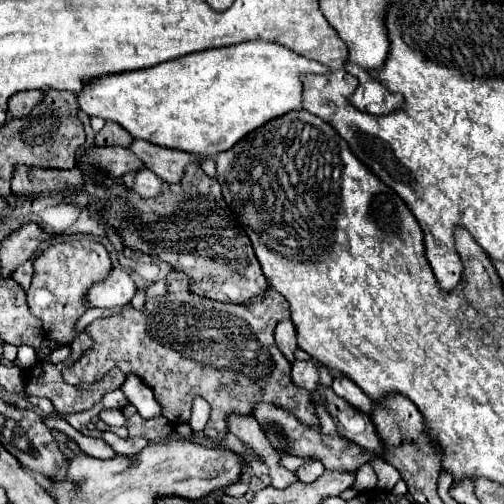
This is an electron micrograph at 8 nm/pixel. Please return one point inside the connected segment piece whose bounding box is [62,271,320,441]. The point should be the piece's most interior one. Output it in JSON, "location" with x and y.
{"location":[181,345]}

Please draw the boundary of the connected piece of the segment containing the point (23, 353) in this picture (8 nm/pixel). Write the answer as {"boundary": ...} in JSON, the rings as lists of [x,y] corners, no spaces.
{"boundary":[[[22,345],[18,347],[18,361],[20,361],[20,369],[30,369],[38,359],[34,357],[34,349],[28,347],[28,345]]]}

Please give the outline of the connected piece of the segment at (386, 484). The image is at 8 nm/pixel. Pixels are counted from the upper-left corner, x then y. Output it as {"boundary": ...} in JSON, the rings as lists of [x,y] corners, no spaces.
{"boundary":[[[374,457],[368,461],[372,465],[372,469],[378,475],[378,489],[382,491],[392,491],[392,487],[400,481],[400,473],[398,469],[394,469],[390,463],[386,463],[382,457]]]}

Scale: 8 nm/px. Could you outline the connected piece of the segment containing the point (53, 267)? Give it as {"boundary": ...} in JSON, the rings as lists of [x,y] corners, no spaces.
{"boundary":[[[78,239],[70,243],[50,245],[34,261],[34,277],[28,289],[28,307],[40,317],[44,337],[58,345],[70,345],[76,337],[76,323],[86,311],[86,293],[92,285],[102,283],[110,275],[112,263],[106,247],[92,239]]]}

